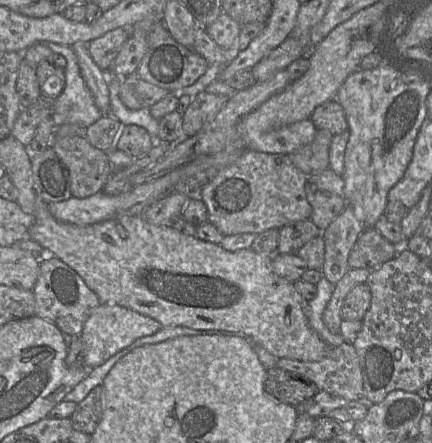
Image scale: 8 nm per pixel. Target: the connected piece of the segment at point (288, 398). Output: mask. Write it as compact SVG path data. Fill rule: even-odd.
M277 366L267 370L265 389L276 400L294 407L320 391L307 377Z

